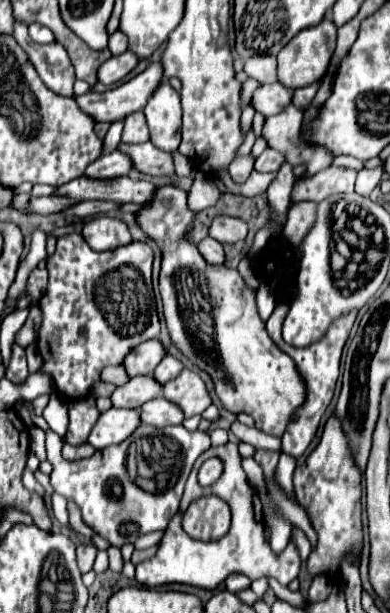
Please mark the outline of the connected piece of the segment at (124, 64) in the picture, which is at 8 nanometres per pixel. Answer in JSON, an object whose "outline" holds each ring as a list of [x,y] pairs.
{"outline":[[[121,53],[121,55],[117,55],[117,57],[111,57],[109,61],[105,61],[101,67],[99,67],[99,73],[97,73],[97,77],[99,77],[99,81],[103,83],[103,85],[113,85],[113,83],[117,83],[119,79],[123,79],[135,65],[139,63],[139,59],[137,57],[131,57],[131,53]]]}

